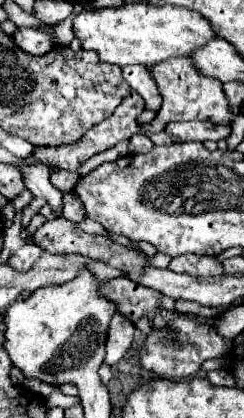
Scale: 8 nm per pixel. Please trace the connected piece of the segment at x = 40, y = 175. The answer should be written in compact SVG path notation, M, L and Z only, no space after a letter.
M32 165L32 167L24 167L24 183L26 187L32 191L34 197L42 197L46 199L46 203L50 205L50 209L54 213L58 213L58 217L62 217L62 191L58 191L52 183L50 183L50 167L46 165Z

